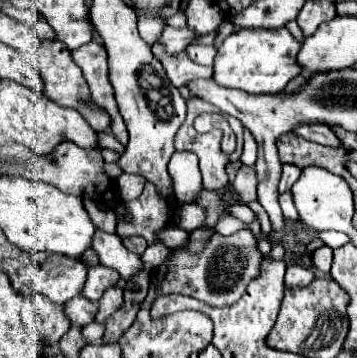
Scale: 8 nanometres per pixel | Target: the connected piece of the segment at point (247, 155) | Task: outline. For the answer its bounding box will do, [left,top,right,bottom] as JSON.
[240,128,258,166]

